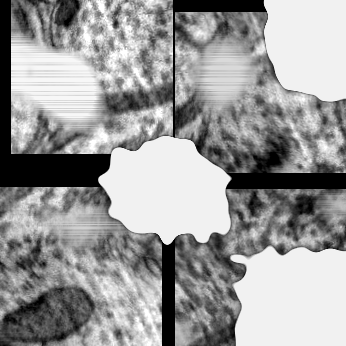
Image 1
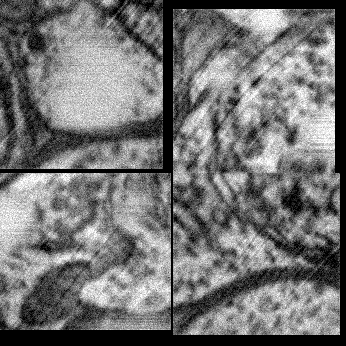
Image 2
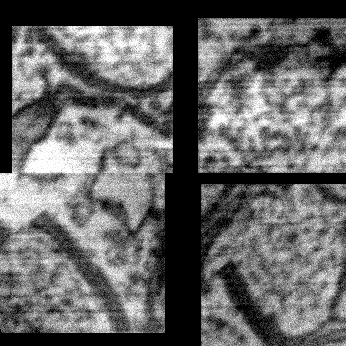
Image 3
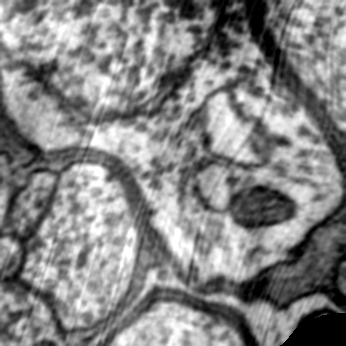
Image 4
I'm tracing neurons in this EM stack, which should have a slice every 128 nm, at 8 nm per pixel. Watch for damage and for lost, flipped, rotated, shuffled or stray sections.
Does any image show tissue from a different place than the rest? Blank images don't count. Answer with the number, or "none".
none

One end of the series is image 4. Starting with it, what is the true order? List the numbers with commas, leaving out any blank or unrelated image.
4, 3, 2, 1

